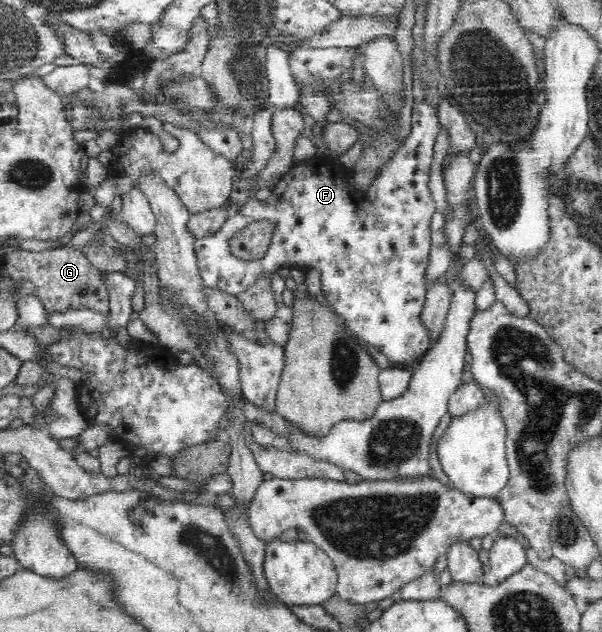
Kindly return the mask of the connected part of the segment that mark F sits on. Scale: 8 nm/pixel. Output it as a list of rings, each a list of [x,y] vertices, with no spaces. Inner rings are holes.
[[[425,101],[413,105],[409,135],[397,153],[379,167],[371,185],[363,190],[351,184],[351,169],[343,167],[336,157],[329,155],[295,162],[283,179],[271,189],[271,195],[266,200],[247,198],[215,233],[192,241],[203,285],[236,295],[244,292],[263,272],[271,274],[287,267],[297,267],[303,272],[316,270],[320,275],[324,301],[356,339],[362,343],[365,341],[367,347],[372,346],[381,351],[393,364],[420,359],[435,343],[429,328],[423,324],[421,313],[428,290],[426,273],[432,245],[431,217],[437,211],[429,181],[433,145],[439,128],[435,106]],[[265,219],[273,224],[272,238],[265,255],[249,261],[233,257],[229,253],[227,240],[249,223]]]

